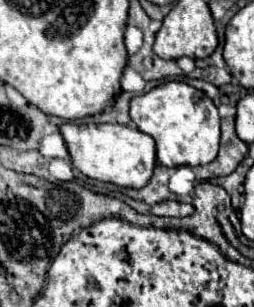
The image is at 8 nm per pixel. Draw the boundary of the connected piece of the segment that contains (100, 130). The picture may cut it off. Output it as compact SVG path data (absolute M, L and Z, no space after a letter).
M61 124L61 136L67 144L71 162L85 176L117 186L143 188L153 176L155 140L133 126L123 124Z

